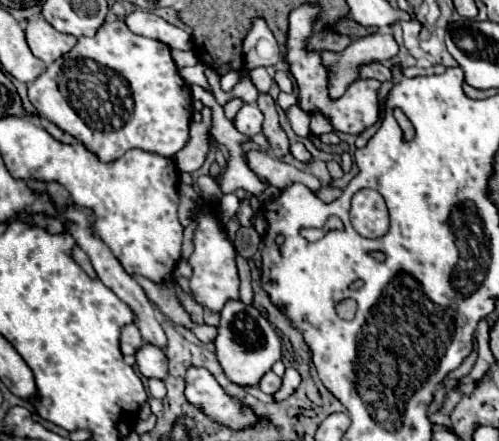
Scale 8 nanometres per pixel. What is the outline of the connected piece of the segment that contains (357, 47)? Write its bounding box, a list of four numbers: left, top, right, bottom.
[321,33,397,97]

